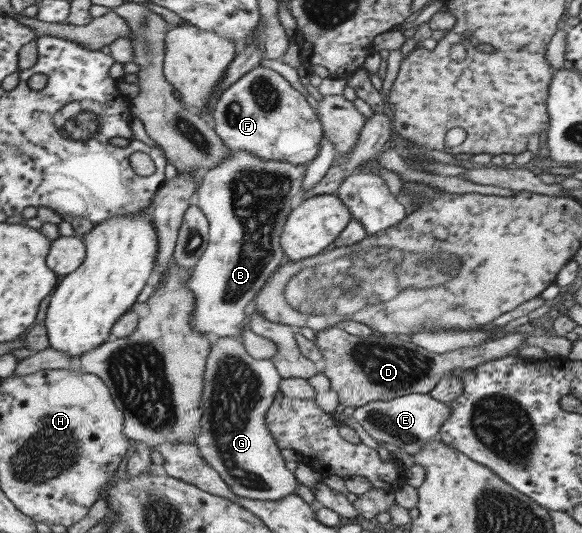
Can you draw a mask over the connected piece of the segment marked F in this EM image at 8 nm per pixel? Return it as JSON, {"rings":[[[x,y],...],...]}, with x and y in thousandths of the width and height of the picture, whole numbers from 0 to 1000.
{"rings":[[[447,120],[399,154],[361,208],[364,240],[392,283],[416,280],[450,300],[526,308],[541,298],[555,242],[540,205],[485,139]]]}

